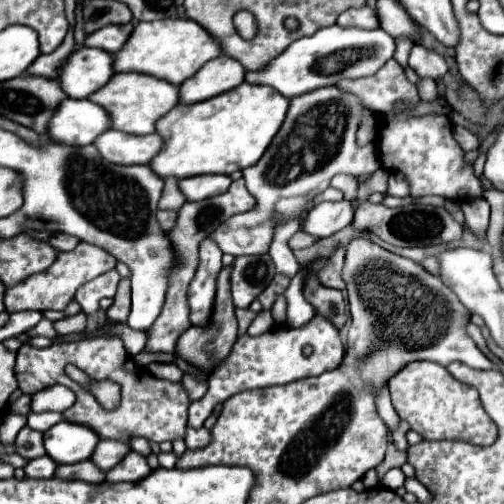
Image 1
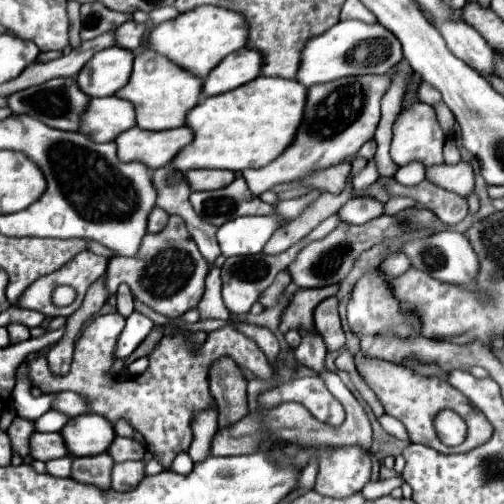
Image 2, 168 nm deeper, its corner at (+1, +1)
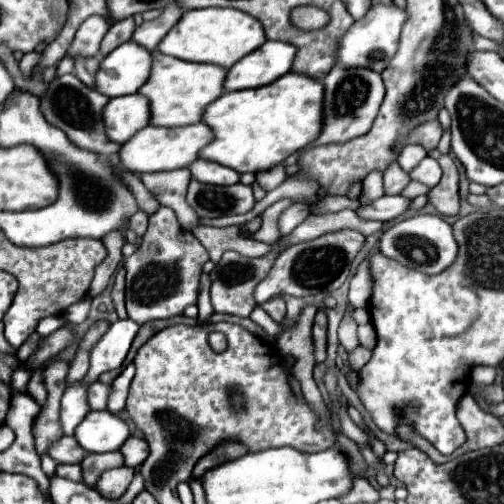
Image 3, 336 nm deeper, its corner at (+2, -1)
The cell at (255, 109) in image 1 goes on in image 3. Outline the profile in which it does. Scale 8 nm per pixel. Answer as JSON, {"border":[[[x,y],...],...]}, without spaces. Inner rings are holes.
{"border":[[[288,72],[286,76],[274,80],[272,84],[252,88],[252,90],[238,90],[238,92],[224,92],[216,104],[208,106],[208,112],[204,112],[204,124],[208,124],[216,132],[216,140],[212,144],[204,146],[200,150],[202,160],[216,160],[216,164],[224,164],[228,168],[236,168],[236,172],[262,172],[268,168],[274,168],[282,160],[286,160],[290,154],[298,152],[300,148],[308,146],[322,130],[322,96],[324,86],[318,80],[312,80],[304,74]]]}

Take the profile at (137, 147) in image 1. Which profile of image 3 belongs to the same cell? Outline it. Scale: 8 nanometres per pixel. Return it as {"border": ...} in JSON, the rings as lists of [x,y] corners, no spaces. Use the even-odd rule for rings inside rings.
{"border":[[[192,124],[182,128],[158,128],[158,126],[146,126],[140,132],[136,132],[128,142],[120,148],[120,164],[124,164],[124,170],[134,174],[144,172],[160,172],[160,170],[176,170],[190,166],[198,158],[198,150],[204,148],[212,140],[212,130],[206,124]]]}

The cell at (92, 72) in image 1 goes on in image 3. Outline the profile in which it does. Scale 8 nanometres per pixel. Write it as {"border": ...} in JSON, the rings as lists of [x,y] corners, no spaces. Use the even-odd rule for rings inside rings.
{"border":[[[132,40],[124,42],[100,62],[94,90],[108,98],[134,94],[148,80],[150,62],[152,56],[146,48],[140,48]]]}

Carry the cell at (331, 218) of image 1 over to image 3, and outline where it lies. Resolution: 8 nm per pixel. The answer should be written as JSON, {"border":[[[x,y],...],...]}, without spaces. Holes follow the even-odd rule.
{"border":[[[382,196],[378,200],[362,204],[356,210],[356,214],[362,220],[382,220],[382,222],[388,222],[388,220],[394,220],[394,218],[402,216],[406,212],[408,204],[410,204],[410,200],[404,198],[404,196]]]}

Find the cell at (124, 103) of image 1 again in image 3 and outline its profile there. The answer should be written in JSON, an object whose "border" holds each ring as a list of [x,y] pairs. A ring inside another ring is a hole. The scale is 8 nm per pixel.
{"border":[[[152,50],[152,76],[148,76],[148,82],[140,86],[138,94],[150,100],[152,126],[188,126],[200,122],[204,108],[224,92],[224,78],[226,70],[220,66],[184,62]]]}

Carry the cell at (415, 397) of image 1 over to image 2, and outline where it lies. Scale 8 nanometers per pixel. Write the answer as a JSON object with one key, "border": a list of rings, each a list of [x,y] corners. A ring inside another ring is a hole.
{"border":[[[361,350],[355,354],[355,366],[359,370],[359,374],[365,378],[367,386],[375,392],[375,396],[379,398],[379,402],[385,408],[385,414],[397,418],[407,434],[411,442],[429,446],[441,454],[457,454],[457,452],[469,452],[481,444],[485,444],[491,436],[493,436],[493,426],[489,424],[489,420],[485,418],[485,414],[481,414],[471,402],[469,398],[465,398],[461,392],[457,392],[453,386],[449,386],[449,382],[441,382],[437,378],[425,378],[425,376],[415,376],[411,370],[393,364],[393,362],[385,362],[379,358],[369,358],[365,356]],[[451,408],[455,412],[461,414],[461,418],[467,422],[469,432],[467,432],[467,440],[461,446],[455,448],[447,448],[439,438],[437,432],[433,430],[433,418],[437,416],[439,410]]]}

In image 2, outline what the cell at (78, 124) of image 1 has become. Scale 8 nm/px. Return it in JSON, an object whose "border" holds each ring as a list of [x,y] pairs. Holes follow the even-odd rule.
{"border":[[[117,96],[91,98],[89,110],[83,114],[81,132],[95,142],[109,142],[133,126],[135,106],[129,100]]]}

